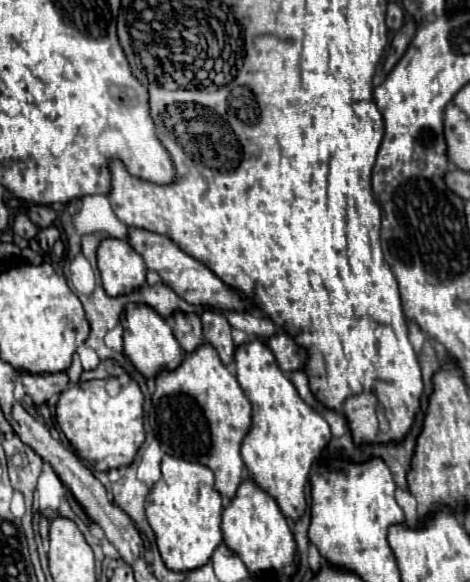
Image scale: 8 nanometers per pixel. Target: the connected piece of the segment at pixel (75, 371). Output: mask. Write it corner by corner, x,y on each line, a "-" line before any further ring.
77,353
73,355
72,363
70,368
66,371
69,377
69,381
71,383
78,383
81,373
83,372
83,368
81,365
81,361

